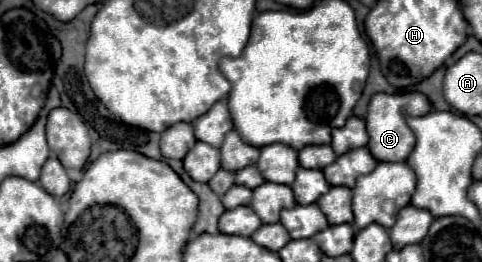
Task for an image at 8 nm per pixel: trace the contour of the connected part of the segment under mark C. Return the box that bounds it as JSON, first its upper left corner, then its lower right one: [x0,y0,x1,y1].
[365,93,431,161]

